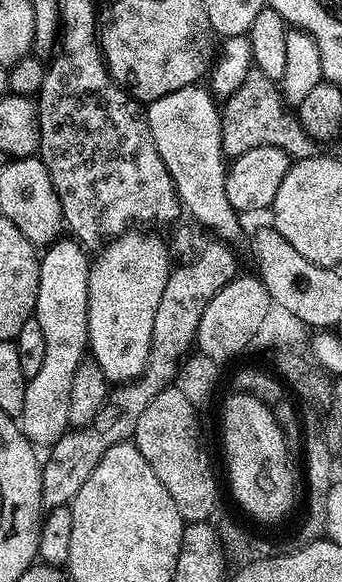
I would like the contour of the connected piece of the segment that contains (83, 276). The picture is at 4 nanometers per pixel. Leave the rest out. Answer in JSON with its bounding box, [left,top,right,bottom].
[19,236,91,448]

